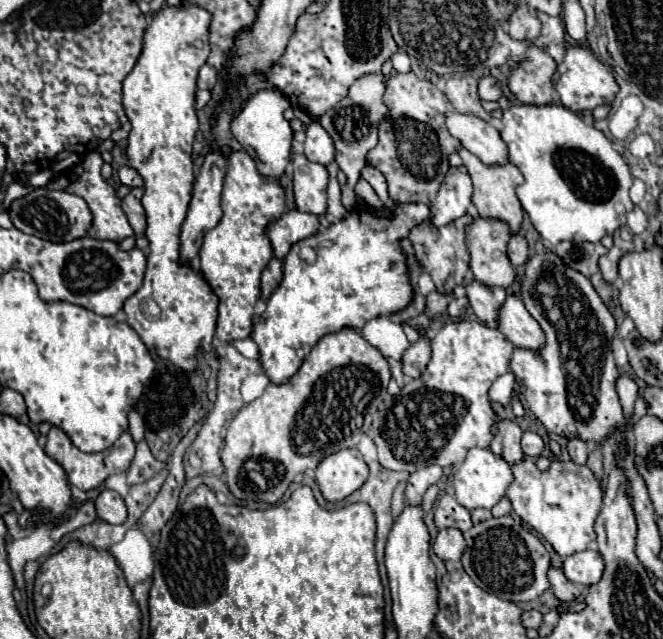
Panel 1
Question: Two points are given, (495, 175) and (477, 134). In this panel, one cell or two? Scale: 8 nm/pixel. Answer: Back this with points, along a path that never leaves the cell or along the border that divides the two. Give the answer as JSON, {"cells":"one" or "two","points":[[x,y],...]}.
{"cells":"two","points":[[460,147],[469,150],[484,164],[489,164],[490,166],[506,164],[509,161]]}

